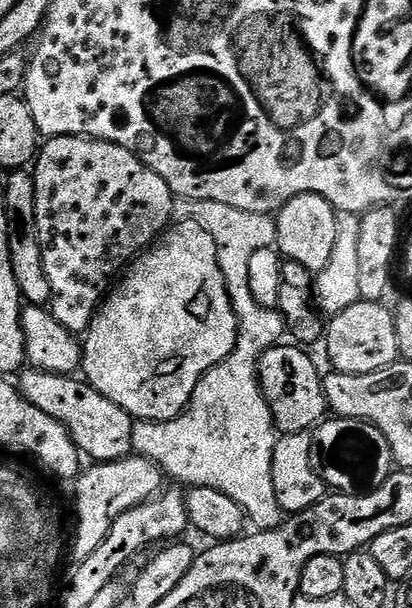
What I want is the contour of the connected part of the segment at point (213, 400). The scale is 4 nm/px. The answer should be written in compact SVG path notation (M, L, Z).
M189 202L183 203L185 219L200 222L210 236L214 236L218 248L218 264L222 268L222 276L226 280L226 288L230 292L232 307L238 320L238 336L230 356L222 360L210 372L202 376L198 388L194 388L192 399L188 407L168 422L137 421L132 428L132 448L139 457L153 462L159 470L163 470L173 483L184 488L201 486L214 488L230 500L234 500L244 510L247 521L253 522L256 528L271 528L285 521L284 510L278 504L278 496L274 496L274 476L272 475L272 461L278 431L272 421L272 410L268 401L260 391L260 357L285 337L286 327L284 317L279 309L263 306L254 300L254 292L250 292L248 279L248 265L250 256L265 246L270 238L270 230L260 226L261 215L256 212L242 212L242 208L230 208L230 204L217 202Z

